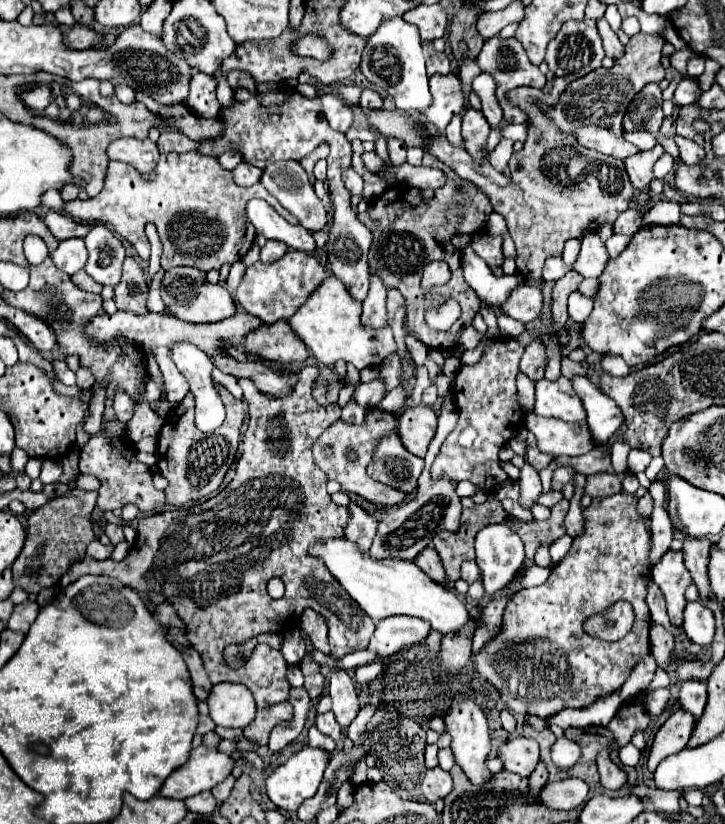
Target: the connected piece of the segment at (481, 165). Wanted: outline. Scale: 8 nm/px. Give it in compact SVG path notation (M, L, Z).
M524 106L528 136L524 148L510 158L512 178L496 172L488 160L476 162L464 147L448 144L446 136L426 122L432 134L438 134L438 142L430 146L430 154L440 158L458 176L474 182L492 202L494 212L502 214L508 232L516 244L516 266L528 280L542 278L542 266L548 256L560 256L564 242L596 232L604 224L614 220L630 208L634 200L632 182L624 170L624 162L584 148L574 136L562 134L538 106Z

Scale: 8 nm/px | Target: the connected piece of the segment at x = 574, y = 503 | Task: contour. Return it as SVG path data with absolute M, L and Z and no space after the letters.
M578 474L576 476L576 494L574 498L570 500L570 510L566 514L566 530L568 530L568 536L578 536L584 528L584 518L582 518L582 510L580 510L580 498L582 498L582 490L584 490L584 482L586 482L586 476Z

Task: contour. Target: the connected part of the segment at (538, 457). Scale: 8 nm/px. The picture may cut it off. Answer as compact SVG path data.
M528 434L528 440L526 440L526 462L536 470L540 472L542 468L546 468L554 458L548 456L548 454L542 454L536 446L534 446L534 436Z

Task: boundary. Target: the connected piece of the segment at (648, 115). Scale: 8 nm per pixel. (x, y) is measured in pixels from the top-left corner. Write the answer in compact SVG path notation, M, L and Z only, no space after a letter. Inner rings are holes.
M650 84L634 96L634 102L630 102L630 110L626 110L624 118L624 130L646 130L650 134L658 134L662 118L662 90L658 84Z

